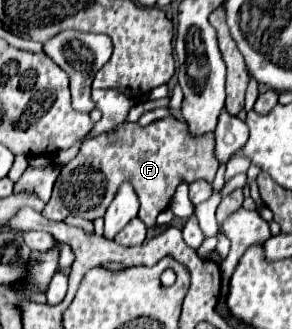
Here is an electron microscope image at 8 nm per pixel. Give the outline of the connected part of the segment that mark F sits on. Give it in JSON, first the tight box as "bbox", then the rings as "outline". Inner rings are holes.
{"bbox":[42,118,188,228],"outline":[[[162,118],[144,128],[138,122],[126,122],[112,134],[100,134],[86,140],[78,156],[62,166],[52,198],[42,210],[44,218],[64,220],[66,216],[80,216],[96,220],[106,212],[118,188],[124,182],[130,182],[140,198],[140,220],[152,228],[156,216],[168,208],[170,198],[180,184],[180,178],[176,178],[176,158],[172,158],[172,154],[176,154],[176,138],[188,146],[188,126],[182,118]],[[172,122],[176,122],[180,130],[172,130]]]}

